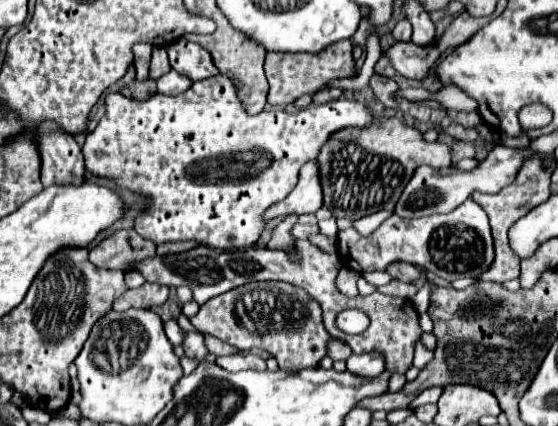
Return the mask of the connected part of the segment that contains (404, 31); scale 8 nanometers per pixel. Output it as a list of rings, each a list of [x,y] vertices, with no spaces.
[[[406,19],[398,21],[396,27],[392,29],[392,37],[394,37],[396,41],[410,41],[410,37],[412,37],[412,25],[410,25]]]

